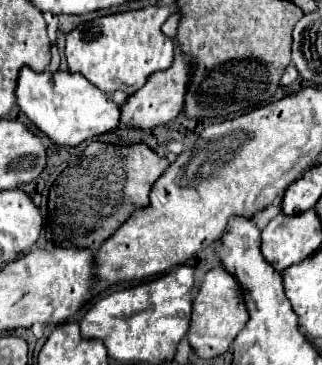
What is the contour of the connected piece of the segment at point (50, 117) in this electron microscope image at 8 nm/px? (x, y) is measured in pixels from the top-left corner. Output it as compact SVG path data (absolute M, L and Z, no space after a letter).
M22 68L18 76L16 100L20 110L54 144L78 146L84 140L114 132L120 126L120 106L80 74L72 74L72 72L36 74L30 68Z

